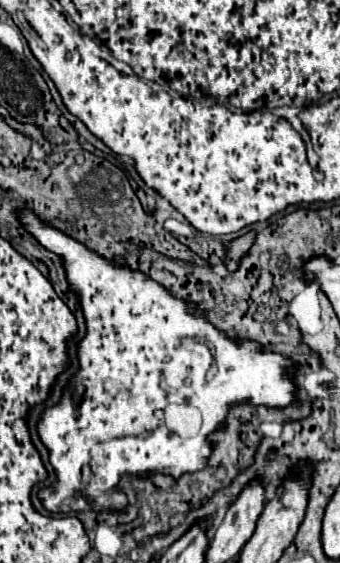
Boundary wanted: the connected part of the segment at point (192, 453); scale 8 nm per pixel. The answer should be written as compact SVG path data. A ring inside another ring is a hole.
M22 208L18 210L18 218L22 218L26 232L30 232L46 250L62 258L68 286L78 296L86 320L86 336L78 344L80 368L68 380L68 390L64 390L60 402L52 408L46 408L36 426L42 444L50 452L50 464L56 472L56 482L38 492L38 498L48 512L124 512L128 506L128 496L122 488L118 488L124 476L150 478L154 474L170 474L178 480L184 474L204 470L212 450L208 436L226 426L226 416L236 404L266 408L286 408L290 404L300 404L296 386L298 362L292 358L276 352L264 352L256 340L230 338L226 332L220 332L194 302L176 298L160 282L152 280L140 270L118 266L114 260L94 254L94 250L82 246L82 242L76 238L54 230L54 226L46 226L46 222L42 222L34 210ZM160 400L184 400L200 408L204 418L200 434L194 438L174 436L166 428L164 420L156 416L158 406L166 406L166 402L160 404Z

